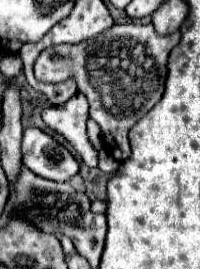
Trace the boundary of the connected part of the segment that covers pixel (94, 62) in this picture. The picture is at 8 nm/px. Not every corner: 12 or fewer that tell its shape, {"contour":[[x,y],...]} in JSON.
{"contour":[[114,23],[38,57],[48,83],[74,79],[126,161],[128,131],[162,99],[180,31]]}

